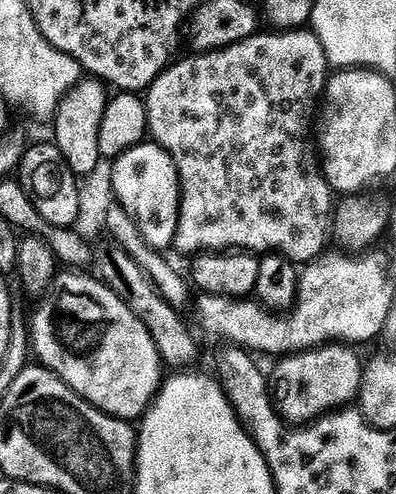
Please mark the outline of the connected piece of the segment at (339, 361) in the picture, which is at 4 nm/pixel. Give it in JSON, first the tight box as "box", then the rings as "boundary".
{"box":[277,347,365,427],"boundary":[[[324,347],[311,352],[296,352],[284,356],[279,369],[287,376],[287,381],[279,385],[283,394],[278,394],[277,405],[282,416],[295,427],[307,427],[320,419],[326,418],[336,411],[342,410],[342,405],[353,402],[360,396],[365,372],[364,362],[351,347]]]}

